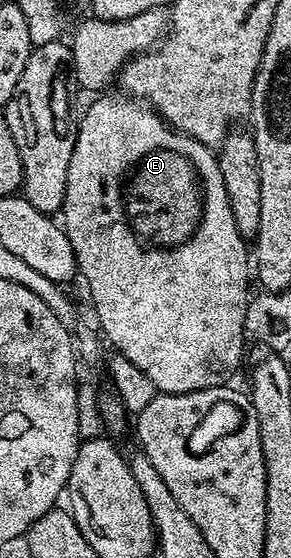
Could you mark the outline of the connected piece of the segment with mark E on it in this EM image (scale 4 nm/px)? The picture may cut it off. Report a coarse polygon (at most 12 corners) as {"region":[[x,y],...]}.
{"region":[[101,93],[63,208],[99,331],[166,395],[241,363],[214,148]]}

